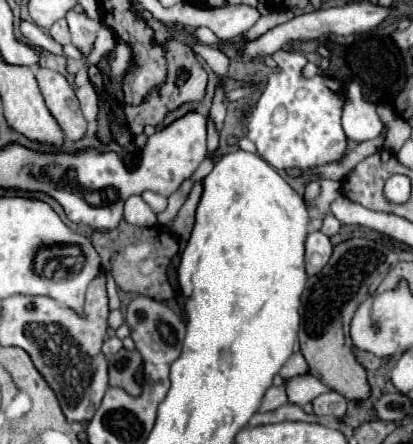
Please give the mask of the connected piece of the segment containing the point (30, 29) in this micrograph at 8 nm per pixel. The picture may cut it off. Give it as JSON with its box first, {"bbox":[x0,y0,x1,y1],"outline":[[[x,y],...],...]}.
{"bbox":[21,21,65,57],"outline":[[[21,21],[21,33],[23,33],[23,37],[25,37],[29,43],[33,43],[33,45],[37,45],[37,47],[53,53],[53,55],[59,55],[59,57],[65,55],[65,53],[63,53],[63,45],[59,45],[57,41],[53,41],[53,37],[49,37],[49,35],[47,35],[41,27],[37,27],[35,23]]]}

